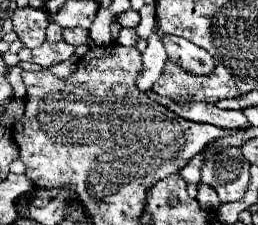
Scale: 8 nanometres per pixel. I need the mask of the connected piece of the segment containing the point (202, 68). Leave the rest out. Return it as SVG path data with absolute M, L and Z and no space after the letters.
M162 37L162 43L166 47L166 53L172 61L180 63L184 69L192 71L194 75L206 75L212 71L212 57L200 49L198 45L186 41L186 39L180 39L180 37Z

